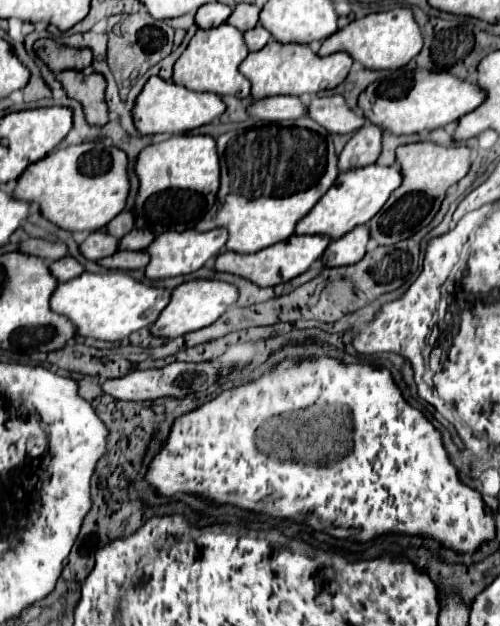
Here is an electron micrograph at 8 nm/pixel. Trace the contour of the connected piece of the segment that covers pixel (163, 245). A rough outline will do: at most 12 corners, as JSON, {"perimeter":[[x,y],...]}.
{"perimeter":[[224,227],[162,233],[148,279],[198,271],[228,241]]}

